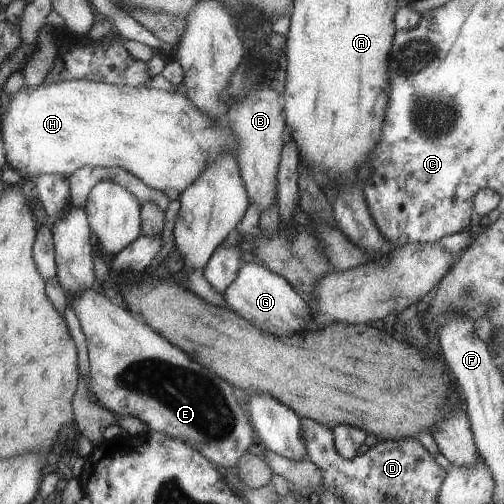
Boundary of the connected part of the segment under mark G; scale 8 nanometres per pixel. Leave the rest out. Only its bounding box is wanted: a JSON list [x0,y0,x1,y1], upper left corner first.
[222,262,313,338]

